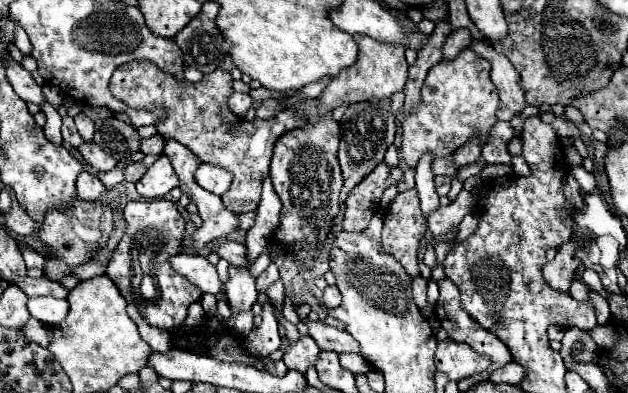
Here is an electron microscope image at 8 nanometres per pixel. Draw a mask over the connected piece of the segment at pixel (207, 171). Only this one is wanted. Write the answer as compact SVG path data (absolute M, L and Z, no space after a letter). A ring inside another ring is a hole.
M201 163L195 171L195 181L199 187L215 195L223 195L231 185L231 173L227 173L225 169L217 169L217 165Z

